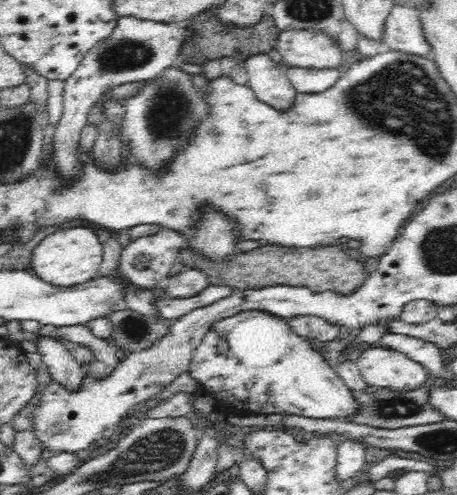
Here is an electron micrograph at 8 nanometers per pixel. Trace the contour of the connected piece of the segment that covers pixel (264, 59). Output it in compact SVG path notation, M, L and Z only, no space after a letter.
M250 54L241 60L248 74L247 84L260 100L286 108L292 104L296 89L289 80L287 67L274 62L268 54Z

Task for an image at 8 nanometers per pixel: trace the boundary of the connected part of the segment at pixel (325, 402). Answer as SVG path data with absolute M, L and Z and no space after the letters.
M261 309L244 310L218 320L206 331L190 364L190 374L201 384L199 392L220 398L222 412L280 413L314 420L348 416L356 408L351 390L336 373L333 364L325 360L326 356L312 346L310 339L294 331L289 322Z

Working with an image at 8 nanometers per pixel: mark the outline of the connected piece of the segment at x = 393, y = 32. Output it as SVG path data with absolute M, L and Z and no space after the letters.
M396 3L388 13L381 32L386 49L407 52L418 56L431 56L431 48L425 39L417 7L408 3Z

